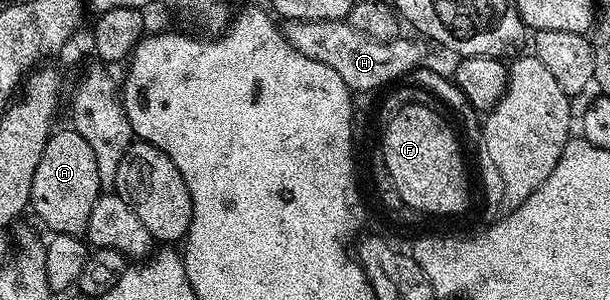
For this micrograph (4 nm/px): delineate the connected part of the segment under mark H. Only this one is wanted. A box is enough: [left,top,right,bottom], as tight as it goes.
[280,20,426,92]

